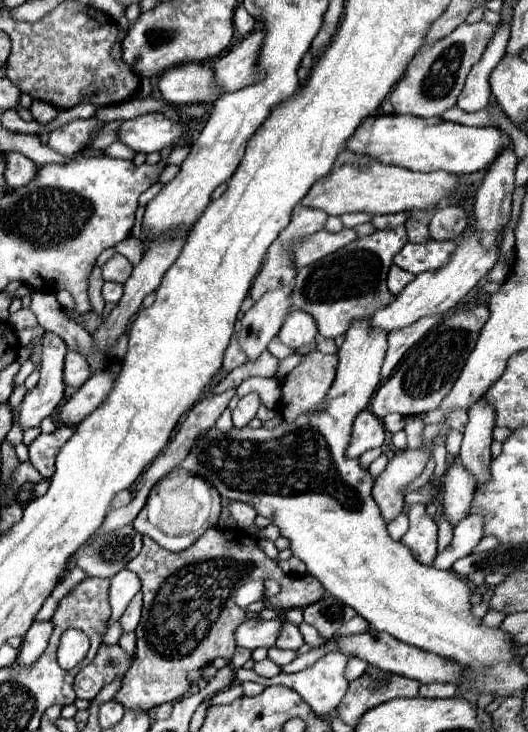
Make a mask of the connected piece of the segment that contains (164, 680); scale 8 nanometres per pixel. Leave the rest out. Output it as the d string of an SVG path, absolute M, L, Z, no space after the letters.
M209 528L205 530L195 544L191 544L187 550L181 552L169 552L155 544L151 538L143 536L143 548L141 552L127 564L129 570L133 570L143 588L143 616L135 630L137 634L137 652L135 660L125 674L125 682L115 696L125 708L131 710L143 710L149 712L155 706L161 706L165 702L173 702L181 698L189 690L187 672L199 670L205 664L211 664L215 658L223 656L227 660L233 658L235 652L235 630L241 626L245 618L245 610L239 608L235 600L235 590L255 578L273 578L281 580L285 574L277 566L275 560L267 558L265 552L259 548L257 540L253 540L251 534L239 530L239 528Z

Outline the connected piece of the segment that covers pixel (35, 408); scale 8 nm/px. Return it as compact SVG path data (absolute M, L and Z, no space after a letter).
M53 332L43 334L41 352L41 378L39 384L25 394L21 402L19 422L25 428L39 426L43 418L51 416L53 410L63 400L63 358L67 354L67 344Z

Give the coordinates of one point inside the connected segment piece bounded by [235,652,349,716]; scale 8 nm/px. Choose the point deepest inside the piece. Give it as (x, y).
(322, 686)

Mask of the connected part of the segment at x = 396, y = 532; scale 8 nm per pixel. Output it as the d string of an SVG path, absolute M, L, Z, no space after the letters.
M399 514L399 516L393 518L391 522L387 522L387 532L389 532L389 536L391 536L393 540L401 540L401 536L407 532L407 526L409 526L407 516L405 516L405 514Z

